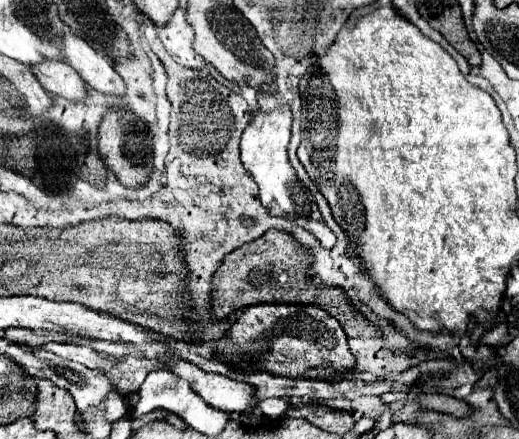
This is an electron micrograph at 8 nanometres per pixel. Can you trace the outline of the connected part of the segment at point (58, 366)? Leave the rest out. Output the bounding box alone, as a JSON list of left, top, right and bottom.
[29,352,113,412]

